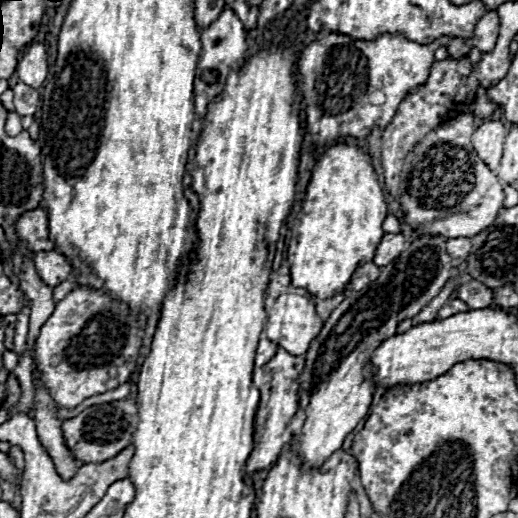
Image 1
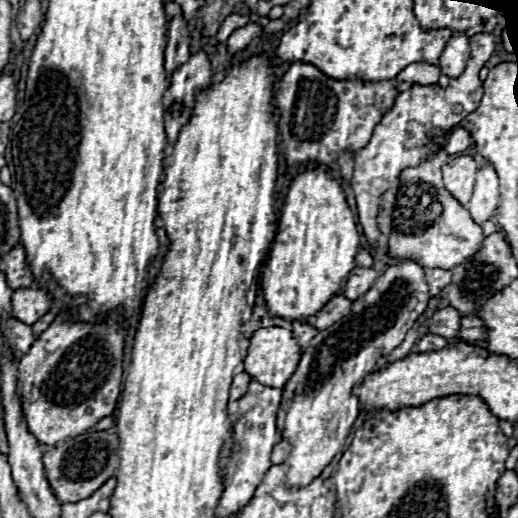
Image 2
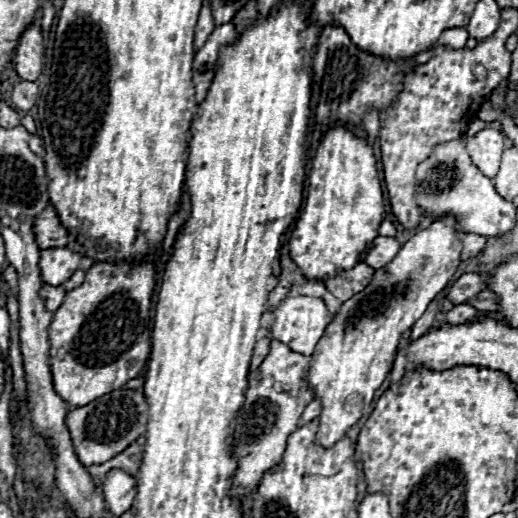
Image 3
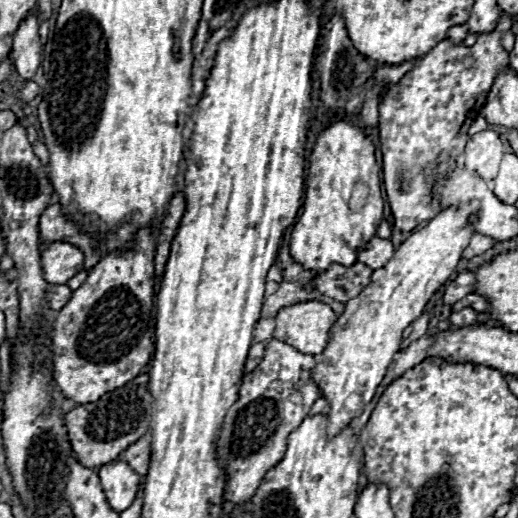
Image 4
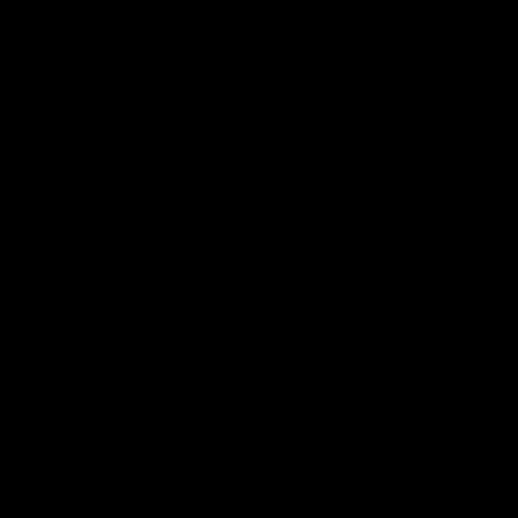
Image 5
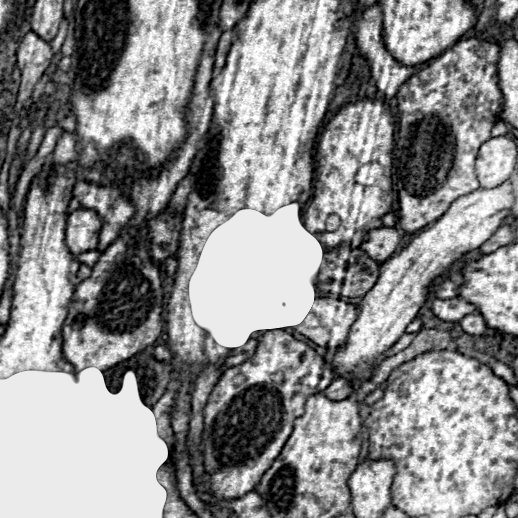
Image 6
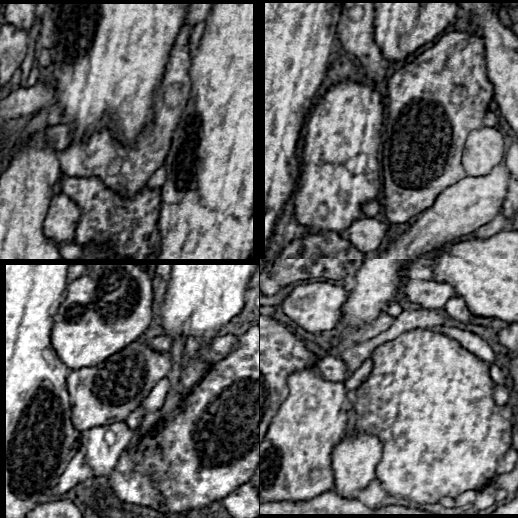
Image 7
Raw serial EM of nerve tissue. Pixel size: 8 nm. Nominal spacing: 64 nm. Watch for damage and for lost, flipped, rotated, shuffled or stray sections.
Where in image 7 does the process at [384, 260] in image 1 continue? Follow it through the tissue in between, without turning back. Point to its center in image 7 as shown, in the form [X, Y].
[368, 234]

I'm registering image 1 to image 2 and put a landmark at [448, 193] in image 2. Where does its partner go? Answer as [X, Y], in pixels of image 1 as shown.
[476, 162]

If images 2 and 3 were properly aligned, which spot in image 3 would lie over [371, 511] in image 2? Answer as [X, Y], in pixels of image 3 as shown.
[393, 479]

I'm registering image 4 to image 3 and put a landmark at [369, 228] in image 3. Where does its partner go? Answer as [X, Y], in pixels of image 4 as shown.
[369, 228]

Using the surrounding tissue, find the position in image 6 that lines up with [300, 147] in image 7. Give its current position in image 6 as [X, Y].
[311, 157]

